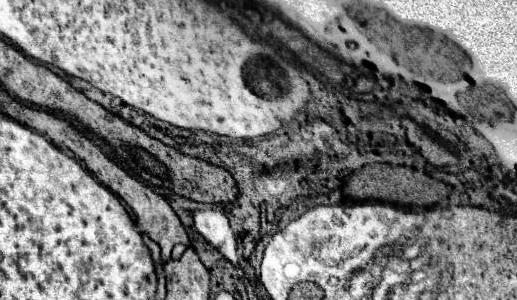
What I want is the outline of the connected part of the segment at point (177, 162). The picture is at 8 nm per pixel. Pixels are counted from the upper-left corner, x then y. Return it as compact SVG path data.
M137 127L137 147L143 147L145 151L149 151L153 157L157 157L167 169L171 169L171 177L167 179L167 187L171 191L175 191L177 195L181 197L187 197L191 201L197 201L197 203L227 203L227 201L233 201L237 197L237 185L233 181L233 177L223 169L223 167L215 167L207 161L201 161L197 157L189 157L189 155L183 155L179 153L177 149L173 147L167 147L165 143L149 137L145 131L141 131Z

